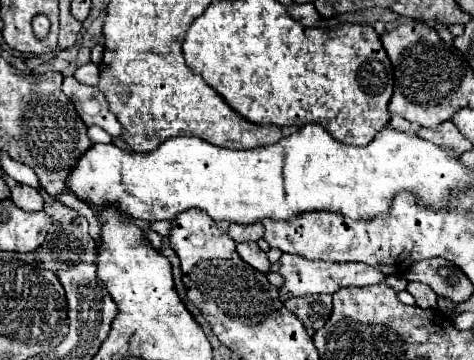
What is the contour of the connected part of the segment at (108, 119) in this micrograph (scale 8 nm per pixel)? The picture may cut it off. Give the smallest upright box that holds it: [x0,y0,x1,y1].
[62,76,120,136]

